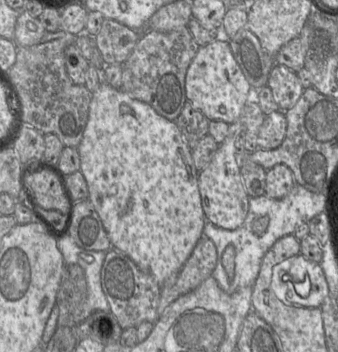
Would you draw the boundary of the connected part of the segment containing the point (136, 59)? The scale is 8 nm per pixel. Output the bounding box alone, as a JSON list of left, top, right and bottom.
[121,26,199,120]

